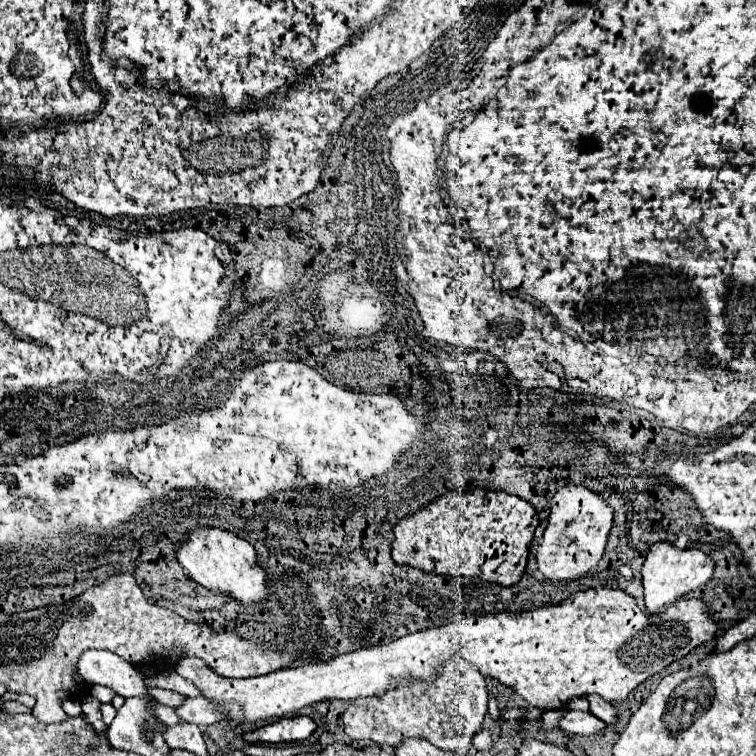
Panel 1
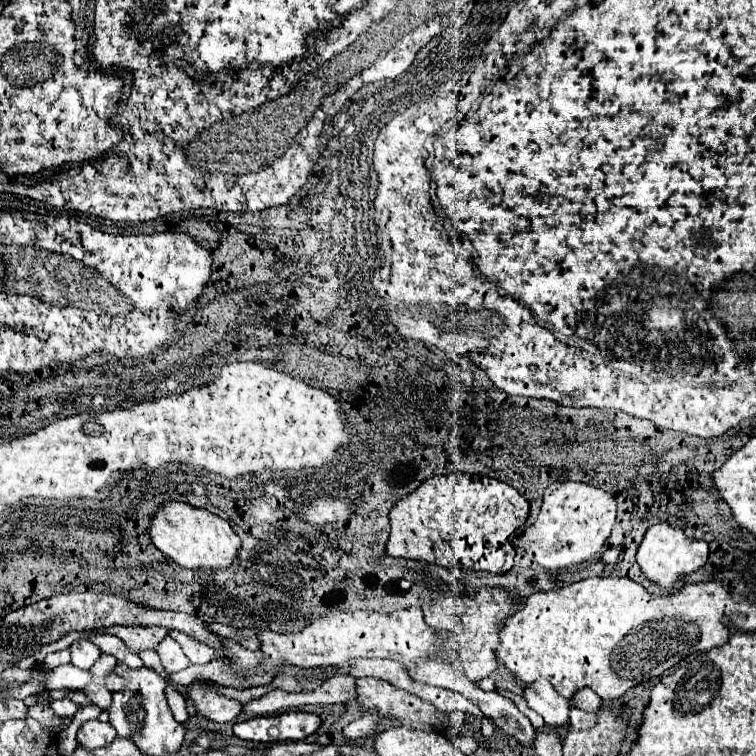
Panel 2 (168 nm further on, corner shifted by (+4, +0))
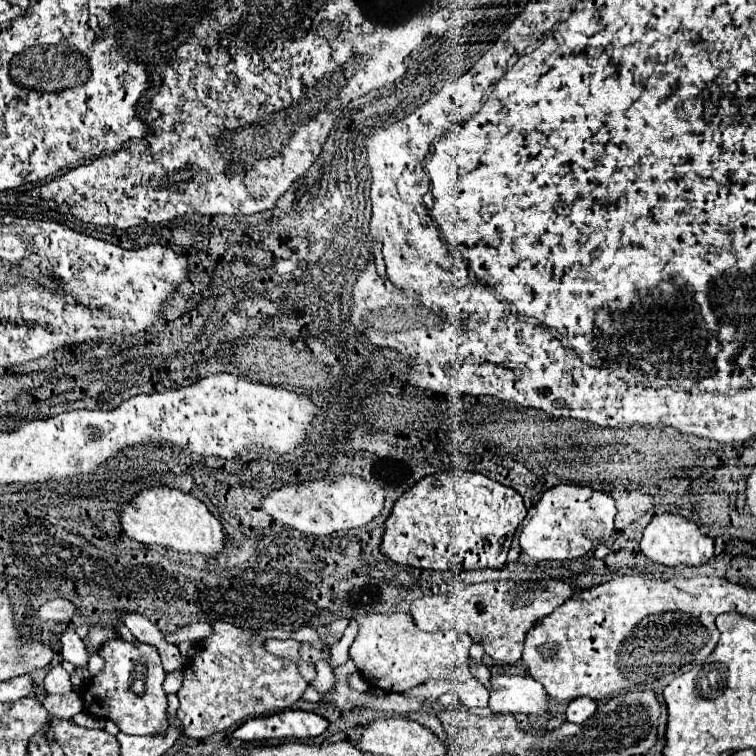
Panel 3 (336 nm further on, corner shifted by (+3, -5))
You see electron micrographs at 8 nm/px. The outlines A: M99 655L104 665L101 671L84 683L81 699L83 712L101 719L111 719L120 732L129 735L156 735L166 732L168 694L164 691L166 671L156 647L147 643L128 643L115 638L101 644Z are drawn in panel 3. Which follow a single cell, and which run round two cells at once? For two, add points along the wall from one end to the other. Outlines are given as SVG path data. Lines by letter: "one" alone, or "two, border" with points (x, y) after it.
A: one

